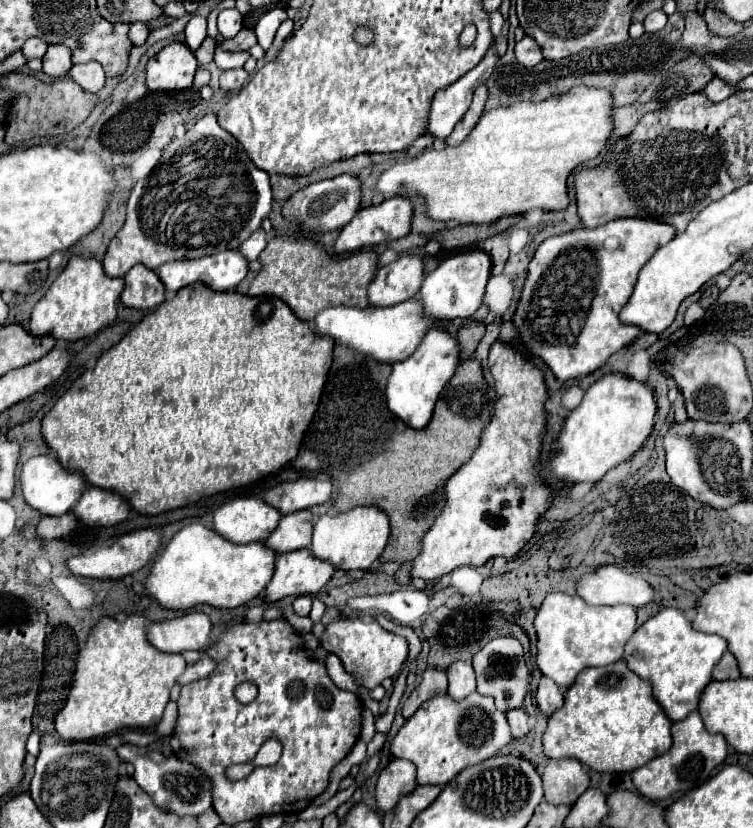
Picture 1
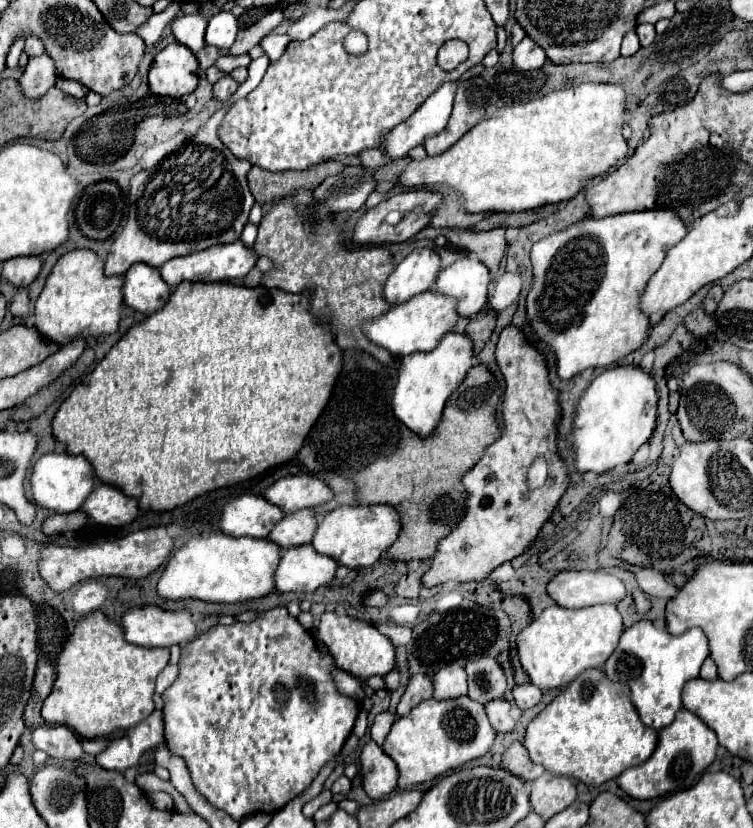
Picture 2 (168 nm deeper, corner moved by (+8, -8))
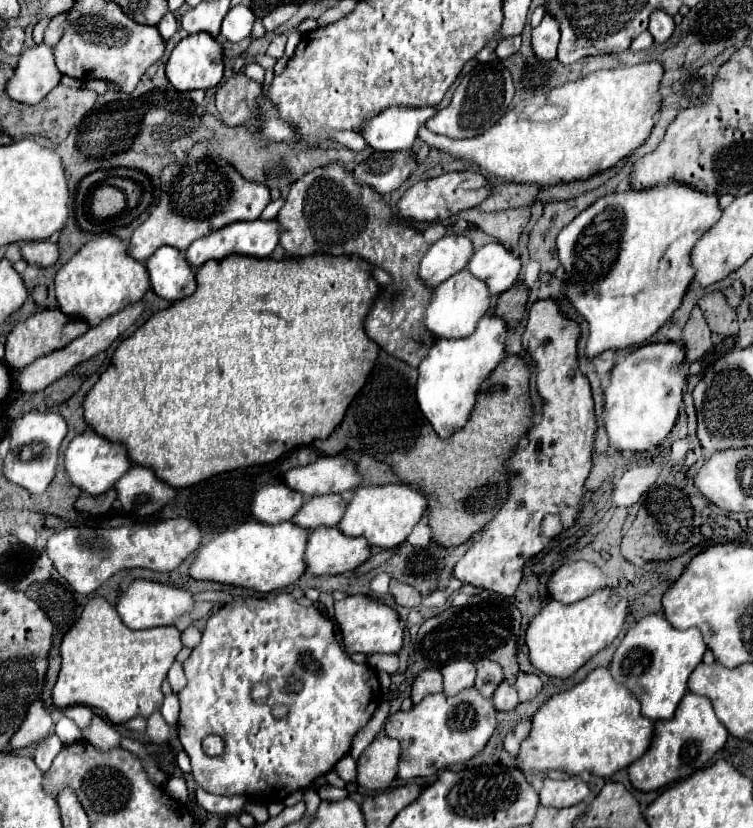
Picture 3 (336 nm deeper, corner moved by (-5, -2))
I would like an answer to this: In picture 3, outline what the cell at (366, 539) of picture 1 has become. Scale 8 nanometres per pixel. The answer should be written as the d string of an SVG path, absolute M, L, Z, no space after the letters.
M406 484L366 486L354 492L338 528L344 536L350 536L350 538L364 536L368 540L368 546L372 548L392 550L408 538L412 528L424 516L424 510L426 510L426 498L412 486L406 486Z

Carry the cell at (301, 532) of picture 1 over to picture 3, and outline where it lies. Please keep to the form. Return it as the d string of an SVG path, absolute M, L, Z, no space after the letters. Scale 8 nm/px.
M326 494L308 498L292 522L304 530L316 530L320 526L338 526L346 510L346 500L340 494Z

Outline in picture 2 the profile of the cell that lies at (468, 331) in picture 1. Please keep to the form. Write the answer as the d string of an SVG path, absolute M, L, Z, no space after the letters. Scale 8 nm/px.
M483 308L477 316L471 318L465 334L473 338L475 354L479 354L481 348L485 346L485 342L491 338L491 334L495 330L495 324L497 324L497 312L491 310L491 308Z

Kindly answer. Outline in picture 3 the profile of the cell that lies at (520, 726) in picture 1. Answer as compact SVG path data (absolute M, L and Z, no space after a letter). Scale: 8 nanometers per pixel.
M502 682L502 686L498 686L498 690L494 692L492 700L494 700L496 710L500 710L500 712L510 712L510 710L516 710L516 706L520 704L516 688L514 688L514 686L510 686L508 682Z

